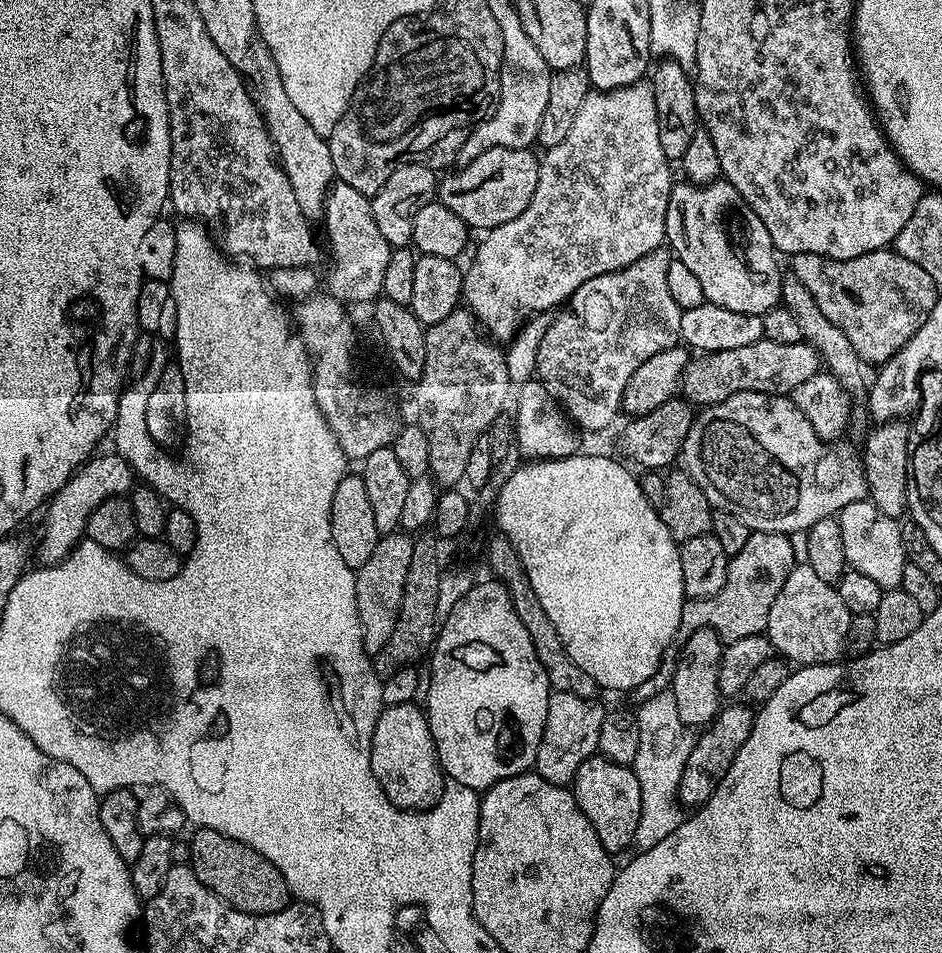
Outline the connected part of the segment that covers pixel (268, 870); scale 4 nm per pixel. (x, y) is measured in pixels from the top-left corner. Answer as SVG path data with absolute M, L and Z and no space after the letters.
M196 828L190 836L190 867L202 882L202 886L210 889L219 900L225 900L239 912L249 912L255 916L265 916L280 912L290 903L290 893L286 886L286 878L258 850L230 838L226 834L218 834L218 830Z

